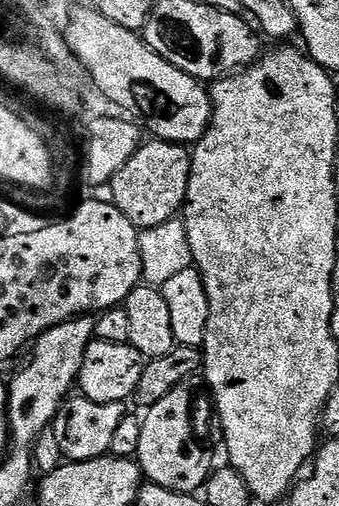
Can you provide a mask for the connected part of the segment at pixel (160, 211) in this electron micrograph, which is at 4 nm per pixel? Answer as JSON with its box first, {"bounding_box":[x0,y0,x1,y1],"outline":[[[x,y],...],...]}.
{"bounding_box":[109,140,191,230],"outline":[[[147,140],[134,156],[113,175],[109,183],[110,201],[139,230],[157,228],[165,220],[176,217],[187,201],[191,150],[178,142]]]}

